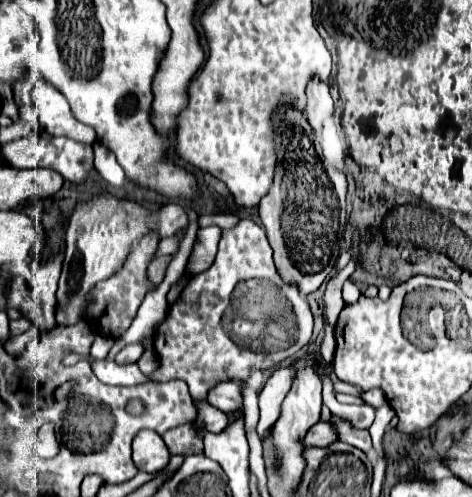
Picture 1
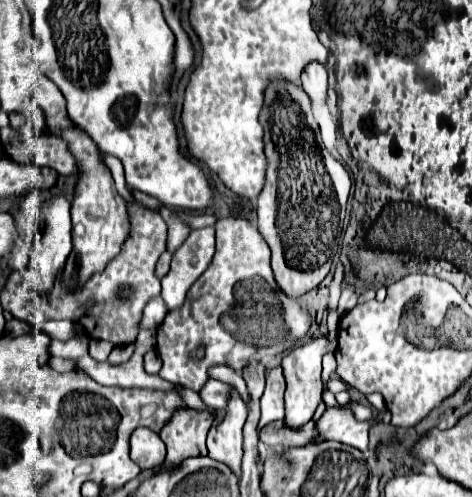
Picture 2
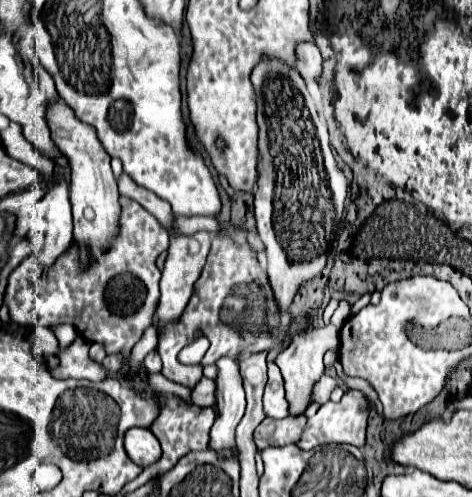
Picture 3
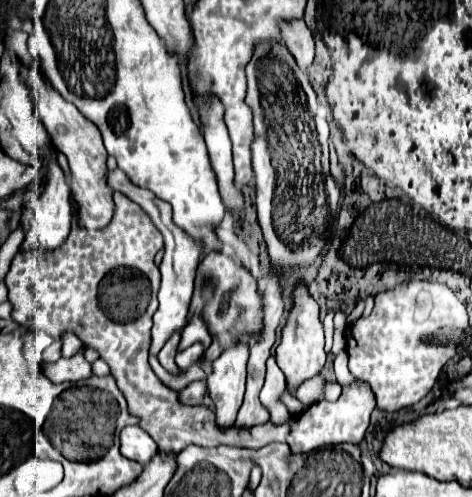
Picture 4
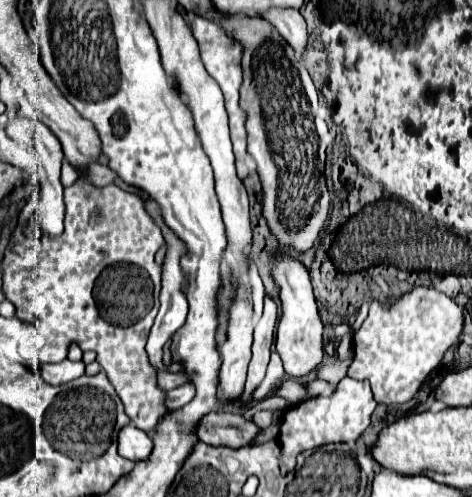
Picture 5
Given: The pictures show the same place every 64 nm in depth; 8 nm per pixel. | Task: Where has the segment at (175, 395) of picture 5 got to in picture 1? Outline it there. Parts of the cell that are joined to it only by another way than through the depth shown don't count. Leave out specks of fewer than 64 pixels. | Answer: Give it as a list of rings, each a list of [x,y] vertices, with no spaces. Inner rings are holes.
[[[220,382],[208,392],[210,406],[222,410],[222,412],[236,412],[242,408],[242,394],[240,394],[240,384],[238,382]]]

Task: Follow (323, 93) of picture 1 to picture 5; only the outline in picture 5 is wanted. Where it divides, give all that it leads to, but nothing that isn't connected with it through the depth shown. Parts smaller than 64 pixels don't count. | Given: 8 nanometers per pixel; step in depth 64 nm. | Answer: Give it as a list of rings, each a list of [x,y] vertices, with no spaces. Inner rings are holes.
[[[268,8],[262,14],[262,18],[272,22],[284,36],[284,40],[296,50],[296,54],[302,56],[308,44],[308,32],[306,32],[306,22],[296,8]]]

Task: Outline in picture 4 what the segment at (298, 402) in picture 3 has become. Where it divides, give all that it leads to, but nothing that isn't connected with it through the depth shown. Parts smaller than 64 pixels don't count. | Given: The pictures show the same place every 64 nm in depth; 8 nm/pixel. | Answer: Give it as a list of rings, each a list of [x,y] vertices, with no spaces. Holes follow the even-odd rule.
[[[298,282],[292,290],[292,308],[286,318],[286,324],[280,330],[280,344],[276,346],[276,360],[282,372],[286,374],[288,390],[294,390],[304,380],[316,376],[326,362],[324,330],[322,330],[322,322],[318,316],[318,304],[308,292],[308,286],[304,282]]]

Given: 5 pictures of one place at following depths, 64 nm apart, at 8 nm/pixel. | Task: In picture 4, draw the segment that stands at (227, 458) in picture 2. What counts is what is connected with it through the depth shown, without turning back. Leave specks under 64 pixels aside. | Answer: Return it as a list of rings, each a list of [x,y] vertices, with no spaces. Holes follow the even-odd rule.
[[[240,338],[212,362],[214,370],[206,382],[220,428],[228,428],[236,422],[236,414],[244,398],[246,362],[250,356],[248,346],[248,338]]]

